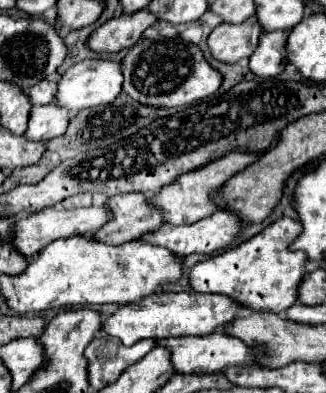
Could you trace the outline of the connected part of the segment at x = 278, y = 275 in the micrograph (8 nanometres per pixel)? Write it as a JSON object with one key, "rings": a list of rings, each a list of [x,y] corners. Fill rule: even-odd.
{"rings":[[[281,218],[267,226],[263,232],[253,236],[251,240],[195,264],[189,272],[189,280],[193,290],[197,292],[213,292],[213,294],[227,294],[239,304],[259,310],[267,308],[273,312],[281,312],[295,304],[299,298],[299,286],[305,278],[305,264],[307,256],[291,252],[289,246],[295,238],[303,232],[299,220]]]}

